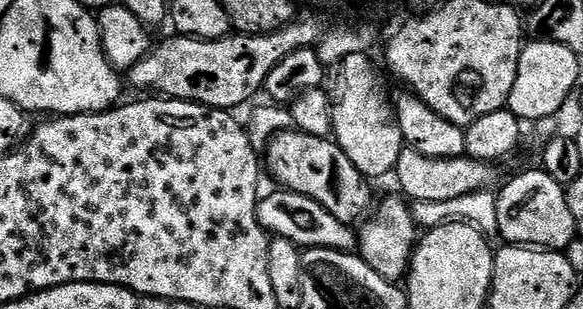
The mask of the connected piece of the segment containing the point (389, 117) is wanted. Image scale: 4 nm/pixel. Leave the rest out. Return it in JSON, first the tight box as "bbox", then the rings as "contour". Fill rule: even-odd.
{"bbox":[331,53,406,181],"contour":[[[366,53],[348,55],[335,68],[332,79],[341,86],[331,104],[333,138],[356,164],[357,170],[369,180],[376,181],[397,168],[399,157],[406,148],[400,131],[397,108],[388,93],[386,83]]]}

